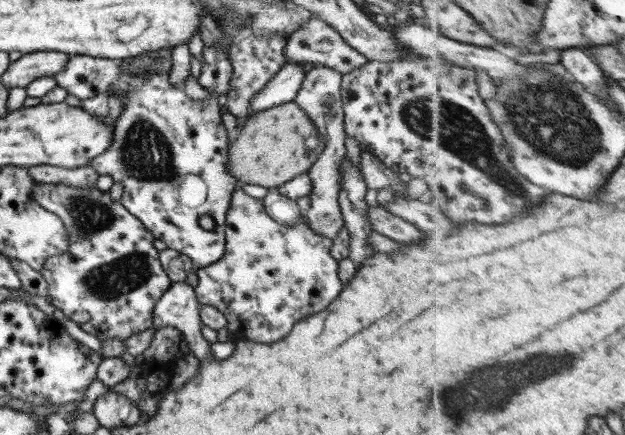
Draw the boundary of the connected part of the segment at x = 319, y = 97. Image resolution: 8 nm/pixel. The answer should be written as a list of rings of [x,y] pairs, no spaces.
[[[322,65],[313,67],[306,73],[294,100],[306,111],[308,117],[312,119],[312,123],[318,127],[318,131],[326,140],[325,150],[311,167],[311,170],[307,172],[312,179],[313,194],[310,196],[312,204],[303,213],[303,216],[308,219],[308,225],[316,233],[332,240],[340,233],[340,229],[345,226],[340,204],[337,202],[342,181],[342,172],[339,168],[341,168],[341,163],[346,156],[343,102],[340,94],[342,78],[343,75],[337,70],[332,70],[332,68]]]

